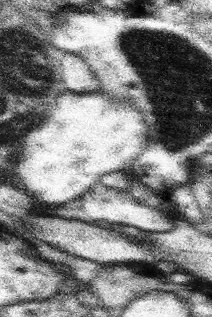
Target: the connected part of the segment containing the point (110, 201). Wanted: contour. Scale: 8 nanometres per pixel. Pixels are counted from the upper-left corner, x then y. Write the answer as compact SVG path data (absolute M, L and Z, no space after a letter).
M102 181L97 182L91 189L88 189L86 193L82 196L82 210L86 212L88 220L85 220L86 224L93 224L96 226L96 222L105 221L110 223L114 228L119 227L120 229L124 226L132 226L140 229L141 231L146 231L146 233L166 233L175 228L176 219L174 217L168 216L166 212L160 212L157 208L152 208L144 202L140 202L128 189L118 190L115 188L108 188Z

